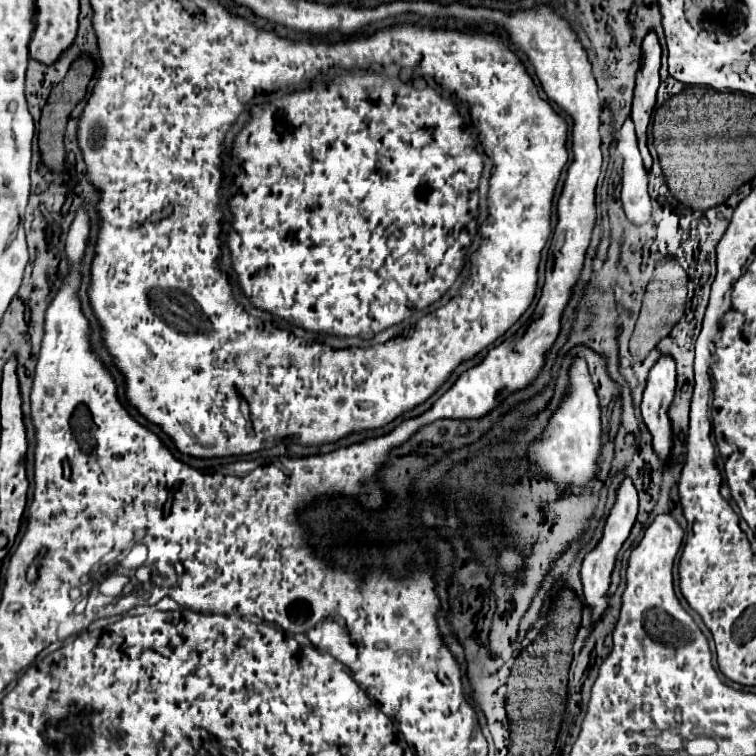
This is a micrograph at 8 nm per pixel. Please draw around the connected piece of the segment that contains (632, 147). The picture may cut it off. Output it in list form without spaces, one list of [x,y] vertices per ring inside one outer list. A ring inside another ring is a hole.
[[[628,117],[620,129],[618,153],[624,159],[622,165],[622,205],[630,223],[646,225],[652,215],[652,199],[648,193],[650,173],[644,167],[638,151],[638,139],[632,117]]]

